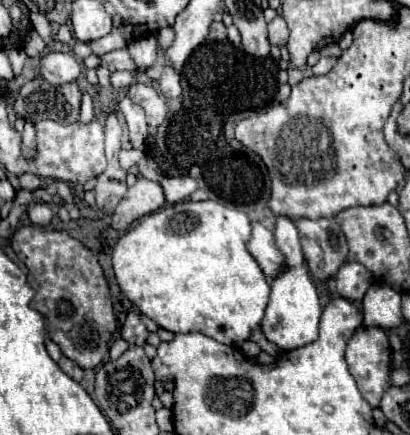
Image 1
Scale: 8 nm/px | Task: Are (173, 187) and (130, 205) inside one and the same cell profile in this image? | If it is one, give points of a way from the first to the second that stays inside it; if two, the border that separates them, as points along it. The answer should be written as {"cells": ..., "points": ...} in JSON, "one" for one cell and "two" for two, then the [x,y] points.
{"cells":"two","points":[[159,182],[159,184],[161,184],[161,188],[163,188],[167,204]]}

